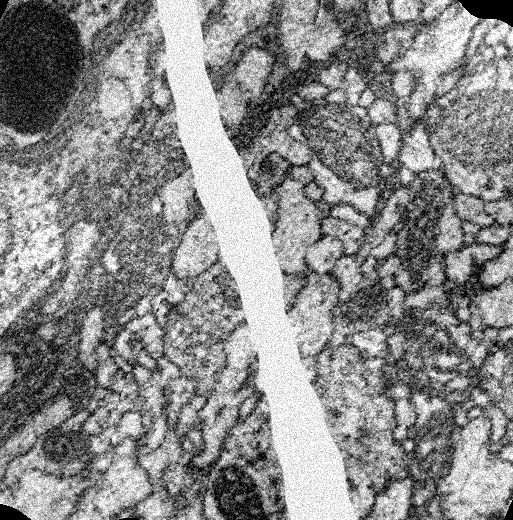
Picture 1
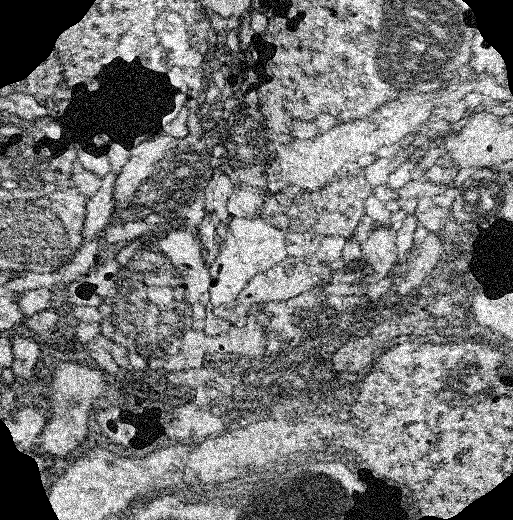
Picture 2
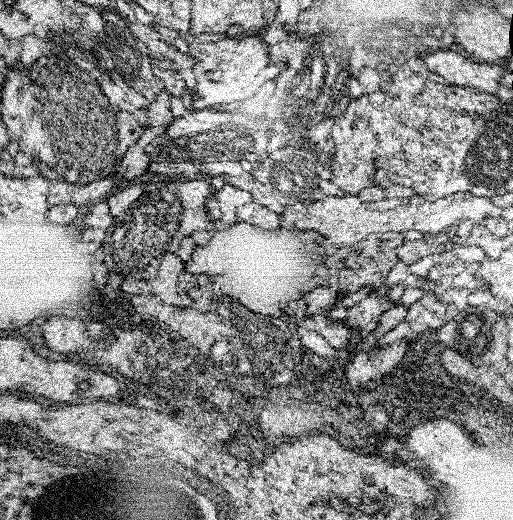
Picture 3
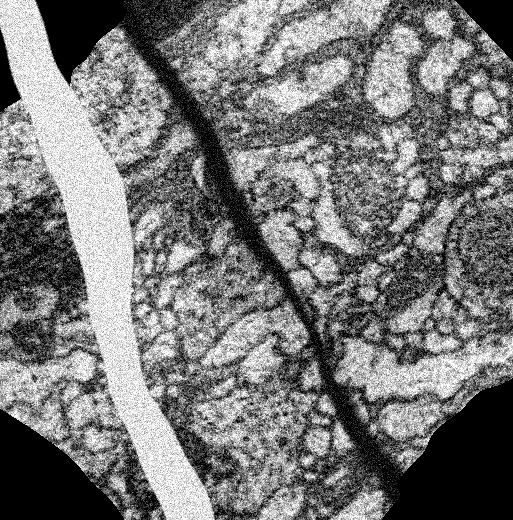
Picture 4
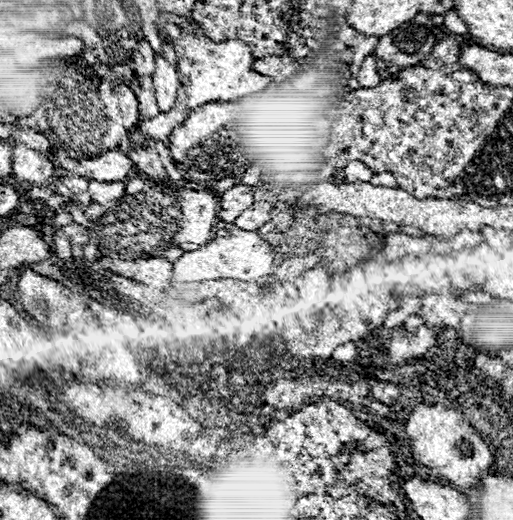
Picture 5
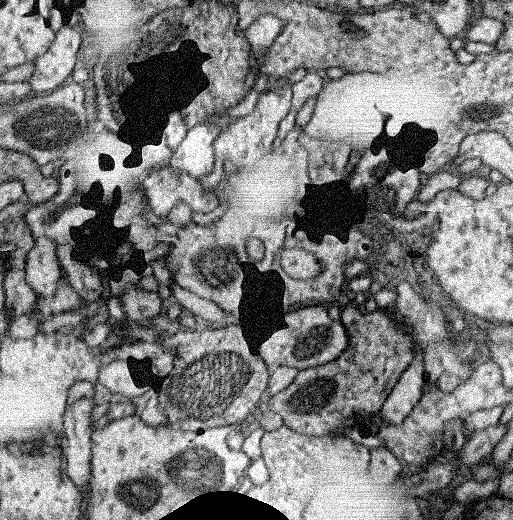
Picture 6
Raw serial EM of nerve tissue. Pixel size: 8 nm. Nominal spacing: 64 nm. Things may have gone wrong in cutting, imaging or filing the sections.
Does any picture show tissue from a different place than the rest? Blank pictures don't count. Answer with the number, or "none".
6

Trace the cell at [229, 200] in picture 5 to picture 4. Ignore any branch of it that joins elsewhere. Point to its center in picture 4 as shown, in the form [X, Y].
[322, 265]

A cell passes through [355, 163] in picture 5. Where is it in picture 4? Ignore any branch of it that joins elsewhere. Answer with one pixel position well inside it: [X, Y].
[262, 360]

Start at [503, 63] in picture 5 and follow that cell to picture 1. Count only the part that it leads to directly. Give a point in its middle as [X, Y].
[390, 508]

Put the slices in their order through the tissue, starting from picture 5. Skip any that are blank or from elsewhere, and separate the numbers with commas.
5, 2, 3, 1, 4

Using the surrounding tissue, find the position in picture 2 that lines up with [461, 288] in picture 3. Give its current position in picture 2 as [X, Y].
[448, 175]

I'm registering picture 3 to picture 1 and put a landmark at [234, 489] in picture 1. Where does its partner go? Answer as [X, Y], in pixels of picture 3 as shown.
[483, 167]

